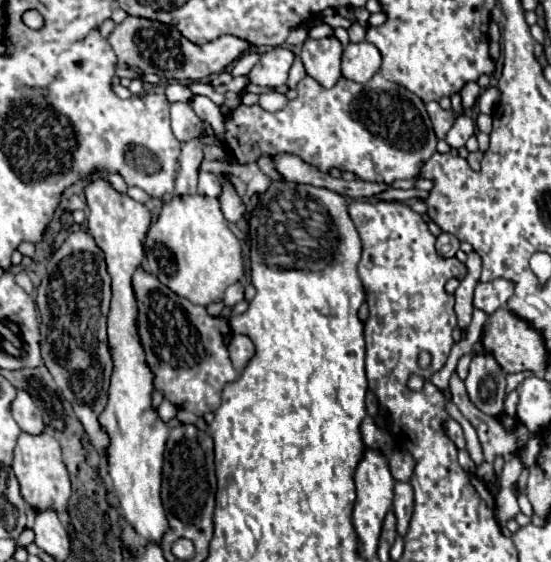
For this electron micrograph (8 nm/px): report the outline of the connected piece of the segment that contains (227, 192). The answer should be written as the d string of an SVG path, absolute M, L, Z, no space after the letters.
M219 175L219 181L221 181L221 195L219 195L219 201L221 201L221 209L223 209L223 215L227 221L237 221L243 213L245 213L245 205L241 203L241 197L237 195L235 187L231 185L231 181L223 175Z

